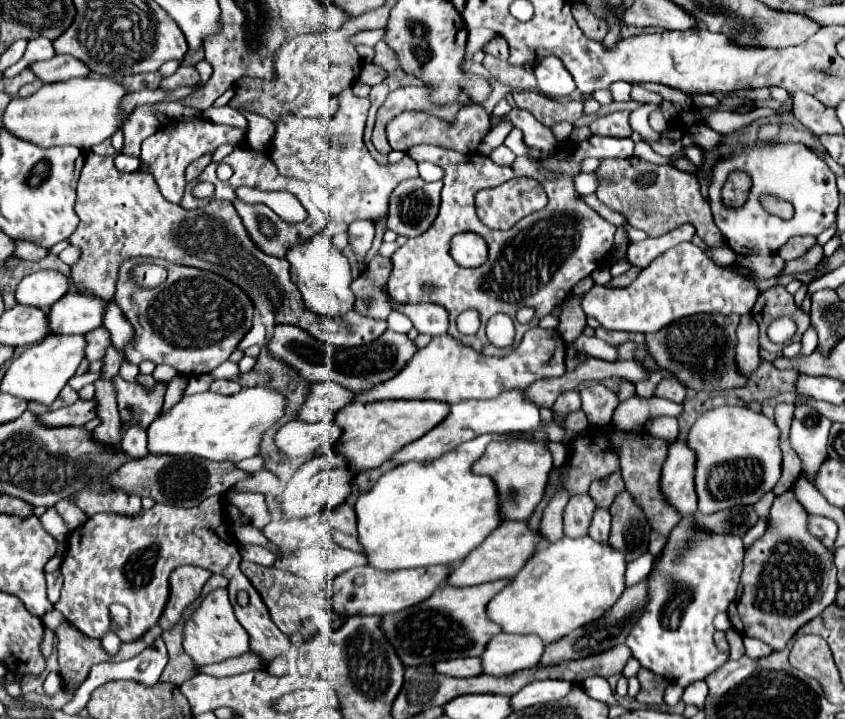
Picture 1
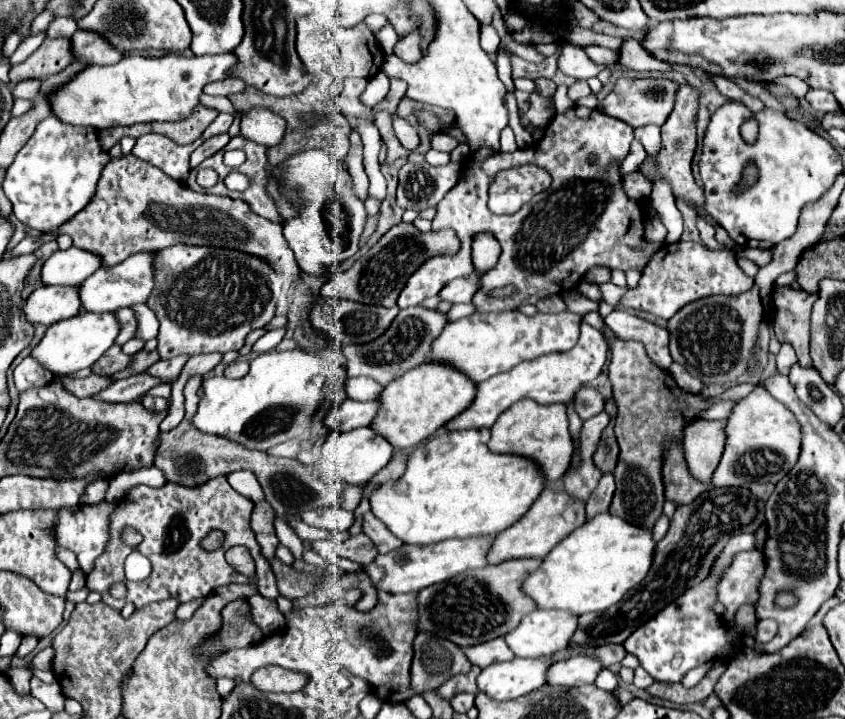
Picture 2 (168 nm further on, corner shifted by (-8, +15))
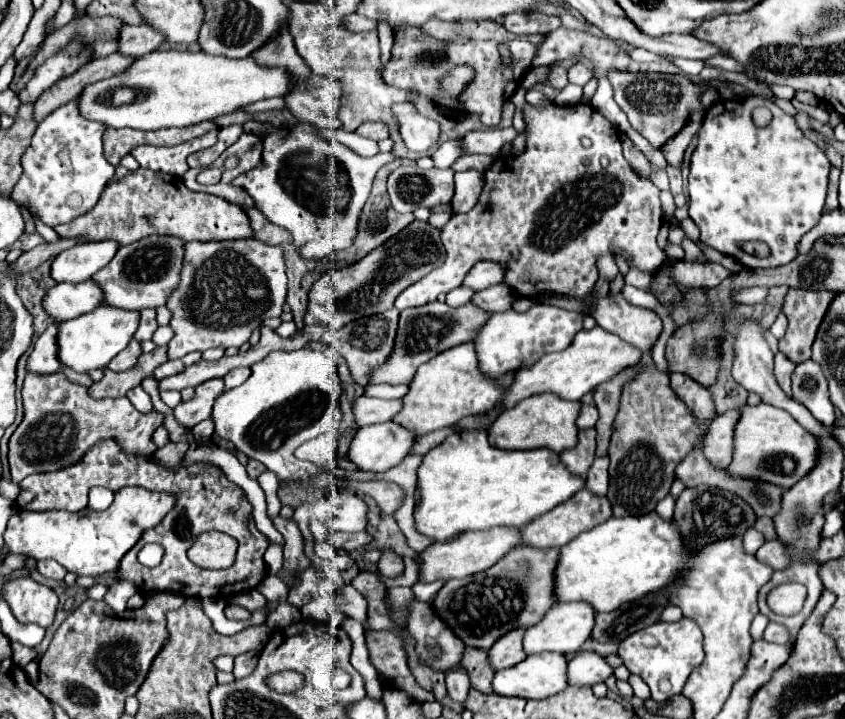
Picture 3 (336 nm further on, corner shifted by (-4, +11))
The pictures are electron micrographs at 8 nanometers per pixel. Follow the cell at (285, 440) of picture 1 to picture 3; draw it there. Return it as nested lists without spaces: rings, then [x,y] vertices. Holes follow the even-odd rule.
[[[361,396],[353,404],[353,416],[357,426],[369,426],[391,420],[401,408],[401,400],[381,400],[381,398],[367,398]]]

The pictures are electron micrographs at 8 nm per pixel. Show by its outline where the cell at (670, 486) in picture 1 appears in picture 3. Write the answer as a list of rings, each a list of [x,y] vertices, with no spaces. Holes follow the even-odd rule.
[[[729,410],[715,416],[709,430],[703,436],[703,456],[715,464],[715,468],[725,468],[731,462],[733,452],[733,428],[739,420],[739,410]]]

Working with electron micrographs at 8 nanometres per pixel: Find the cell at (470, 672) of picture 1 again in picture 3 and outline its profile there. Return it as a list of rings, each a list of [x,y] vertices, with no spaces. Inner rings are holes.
[[[517,628],[515,632],[507,632],[507,636],[501,636],[493,648],[487,650],[487,658],[491,668],[495,670],[503,670],[503,668],[511,668],[515,666],[519,660],[525,658],[523,646],[521,646],[521,638],[523,638],[523,628]]]

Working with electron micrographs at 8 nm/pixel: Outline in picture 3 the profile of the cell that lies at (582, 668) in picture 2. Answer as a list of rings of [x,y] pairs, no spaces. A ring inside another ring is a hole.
[[[577,652],[567,662],[567,682],[571,686],[593,686],[605,682],[613,674],[613,668],[597,652]]]

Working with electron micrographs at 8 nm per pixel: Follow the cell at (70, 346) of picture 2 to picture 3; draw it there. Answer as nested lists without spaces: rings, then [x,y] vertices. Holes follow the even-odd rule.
[[[105,304],[85,316],[61,322],[59,332],[57,332],[59,364],[75,372],[89,372],[93,368],[105,368],[109,360],[129,344],[129,340],[133,338],[133,332],[137,330],[137,322],[139,322],[139,312],[119,310]]]

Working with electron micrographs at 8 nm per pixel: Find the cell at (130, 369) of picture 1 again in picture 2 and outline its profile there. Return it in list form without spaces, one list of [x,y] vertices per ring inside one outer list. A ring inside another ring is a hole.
[[[137,304],[133,310],[135,310],[135,314],[139,314],[137,338],[143,338],[143,340],[155,338],[157,330],[159,330],[159,320],[157,320],[155,312],[149,306],[145,306],[145,304]]]

